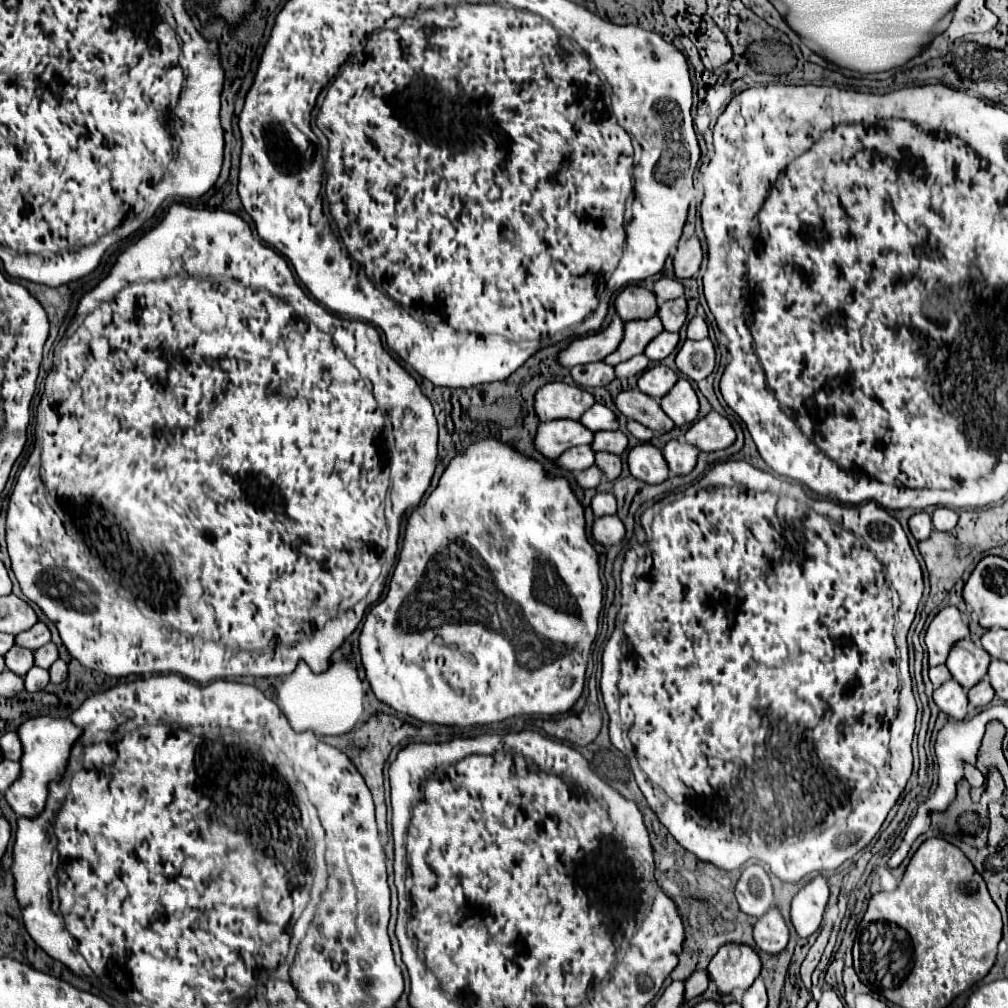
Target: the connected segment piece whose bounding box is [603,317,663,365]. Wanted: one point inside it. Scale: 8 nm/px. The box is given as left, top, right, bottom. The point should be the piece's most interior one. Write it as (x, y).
(637, 333)

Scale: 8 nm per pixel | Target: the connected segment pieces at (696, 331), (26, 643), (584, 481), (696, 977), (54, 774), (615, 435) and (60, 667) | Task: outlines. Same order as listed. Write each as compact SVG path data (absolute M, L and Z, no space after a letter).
M693 317L687 325L687 339L705 339L707 337L707 323L703 317Z
M35 623L31 629L15 635L15 645L31 649L31 651L37 651L39 647L47 645L49 641L51 641L51 633L45 623Z
M593 465L593 467L585 469L585 471L581 471L575 479L577 479L579 487L583 487L583 489L591 489L591 487L597 487L597 485L599 485L599 481L601 481L601 471Z
M695 971L687 981L685 981L685 997L683 1003L699 997L705 989L709 987L709 977L705 971Z
M49 715L27 719L17 727L17 735L21 737L21 777L9 789L5 791L5 799L11 805L11 809L19 817L35 817L37 813L43 811L45 801L47 801L47 785L55 779L59 781L65 767L67 767L67 757L69 749L75 743L75 739L81 735L81 729L75 727L69 719L55 719Z
M601 431L593 435L591 449L597 451L607 451L607 453L617 453L621 455L627 449L627 437L621 431Z
M57 659L57 661L49 667L49 679L51 679L51 683L63 683L65 677L67 677L67 665L65 665L65 661Z

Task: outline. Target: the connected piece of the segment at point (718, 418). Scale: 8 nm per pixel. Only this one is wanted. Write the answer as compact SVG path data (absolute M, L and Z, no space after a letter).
M711 411L687 429L685 441L695 445L699 451L721 451L735 441L735 431L723 415Z

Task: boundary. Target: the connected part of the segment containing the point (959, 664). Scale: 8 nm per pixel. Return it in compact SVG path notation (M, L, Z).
M969 637L957 641L947 657L947 669L951 677L967 691L973 685L977 685L985 675L989 667L989 653L977 643L973 643Z

